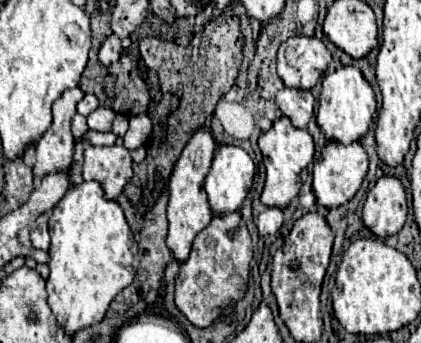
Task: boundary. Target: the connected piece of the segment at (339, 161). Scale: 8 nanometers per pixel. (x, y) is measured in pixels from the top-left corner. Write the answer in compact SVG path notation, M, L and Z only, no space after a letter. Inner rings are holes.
M326 143L326 147L322 149L322 159L318 159L312 169L312 177L314 177L312 191L314 191L316 203L326 209L348 203L360 189L366 171L368 171L368 155L360 143L350 143L350 145Z

